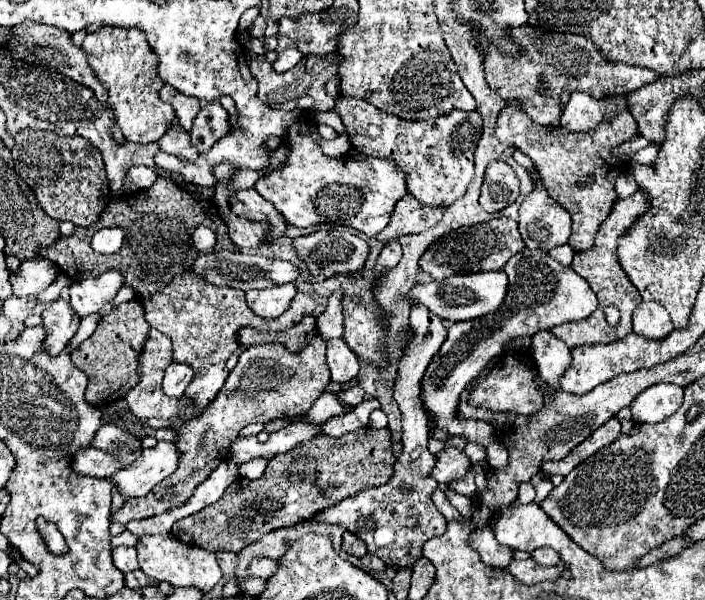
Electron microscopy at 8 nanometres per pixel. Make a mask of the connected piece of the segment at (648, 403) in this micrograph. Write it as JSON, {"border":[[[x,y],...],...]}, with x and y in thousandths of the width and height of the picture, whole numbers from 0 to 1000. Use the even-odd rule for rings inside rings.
{"border":[[[932,638],[915,648],[895,672],[901,705],[935,705],[955,692],[969,672],[969,645],[955,638]]]}

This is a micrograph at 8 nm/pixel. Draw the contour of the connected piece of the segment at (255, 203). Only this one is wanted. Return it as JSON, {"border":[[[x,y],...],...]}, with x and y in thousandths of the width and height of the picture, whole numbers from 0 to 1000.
{"border":[[[339,315],[339,318],[333,318],[325,328],[325,342],[328,342],[330,355],[336,355],[342,362],[384,372],[382,402],[390,402],[407,382],[404,365],[399,365],[399,358],[390,352],[390,345],[382,335],[376,335],[362,315]]]}

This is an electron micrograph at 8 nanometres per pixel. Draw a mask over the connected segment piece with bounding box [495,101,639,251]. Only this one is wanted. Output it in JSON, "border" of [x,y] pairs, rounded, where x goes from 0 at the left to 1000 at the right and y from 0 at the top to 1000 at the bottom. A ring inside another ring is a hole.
{"border":[[[716,168],[702,212],[708,235],[730,242],[756,265],[779,325],[810,355],[813,388],[807,395],[807,408],[813,418],[833,418],[841,412],[850,375],[861,365],[872,335],[878,332],[872,322],[872,298],[881,292],[884,275],[875,272],[878,265],[870,265],[867,245],[904,228],[904,222],[904,205],[889,182],[864,202],[858,198],[844,215],[813,222],[799,212],[770,212],[756,205],[753,195],[739,185],[736,168]]]}

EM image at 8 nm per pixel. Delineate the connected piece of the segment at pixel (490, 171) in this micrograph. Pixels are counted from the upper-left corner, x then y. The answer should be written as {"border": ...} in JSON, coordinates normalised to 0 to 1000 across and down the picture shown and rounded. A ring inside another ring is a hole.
{"border":[[[699,268],[688,282],[679,338],[691,355],[708,355],[736,328],[736,295],[716,268]]]}

